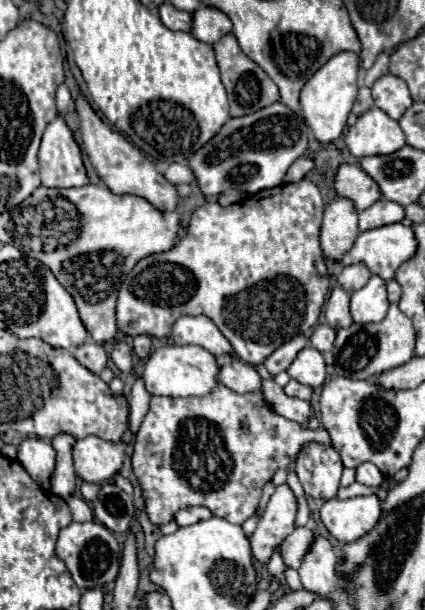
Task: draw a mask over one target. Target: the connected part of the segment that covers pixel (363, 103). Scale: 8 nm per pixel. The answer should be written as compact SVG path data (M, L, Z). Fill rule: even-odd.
M362 86L360 92L358 92L358 100L354 102L352 112L354 112L356 116L362 116L362 114L364 114L366 110L370 110L372 106L374 106L374 100L372 100L372 96L370 96L370 88Z

